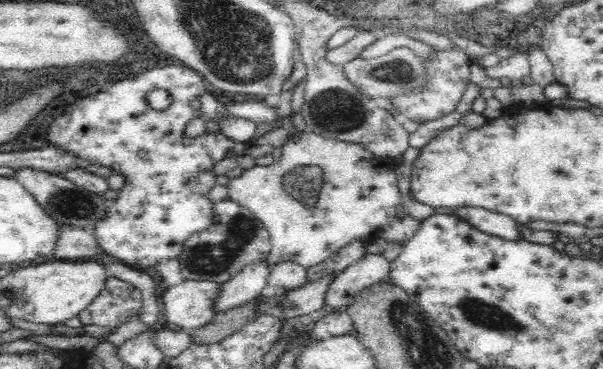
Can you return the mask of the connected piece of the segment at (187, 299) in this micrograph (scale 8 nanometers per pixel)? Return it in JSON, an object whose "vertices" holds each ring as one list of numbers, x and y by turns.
{"vertices":[[185,279,177,285,167,286,161,299,164,311,162,326,173,324,185,331,204,327,216,315,216,312,213,311,213,301,217,297,215,293,219,293,219,284,213,281]]}

